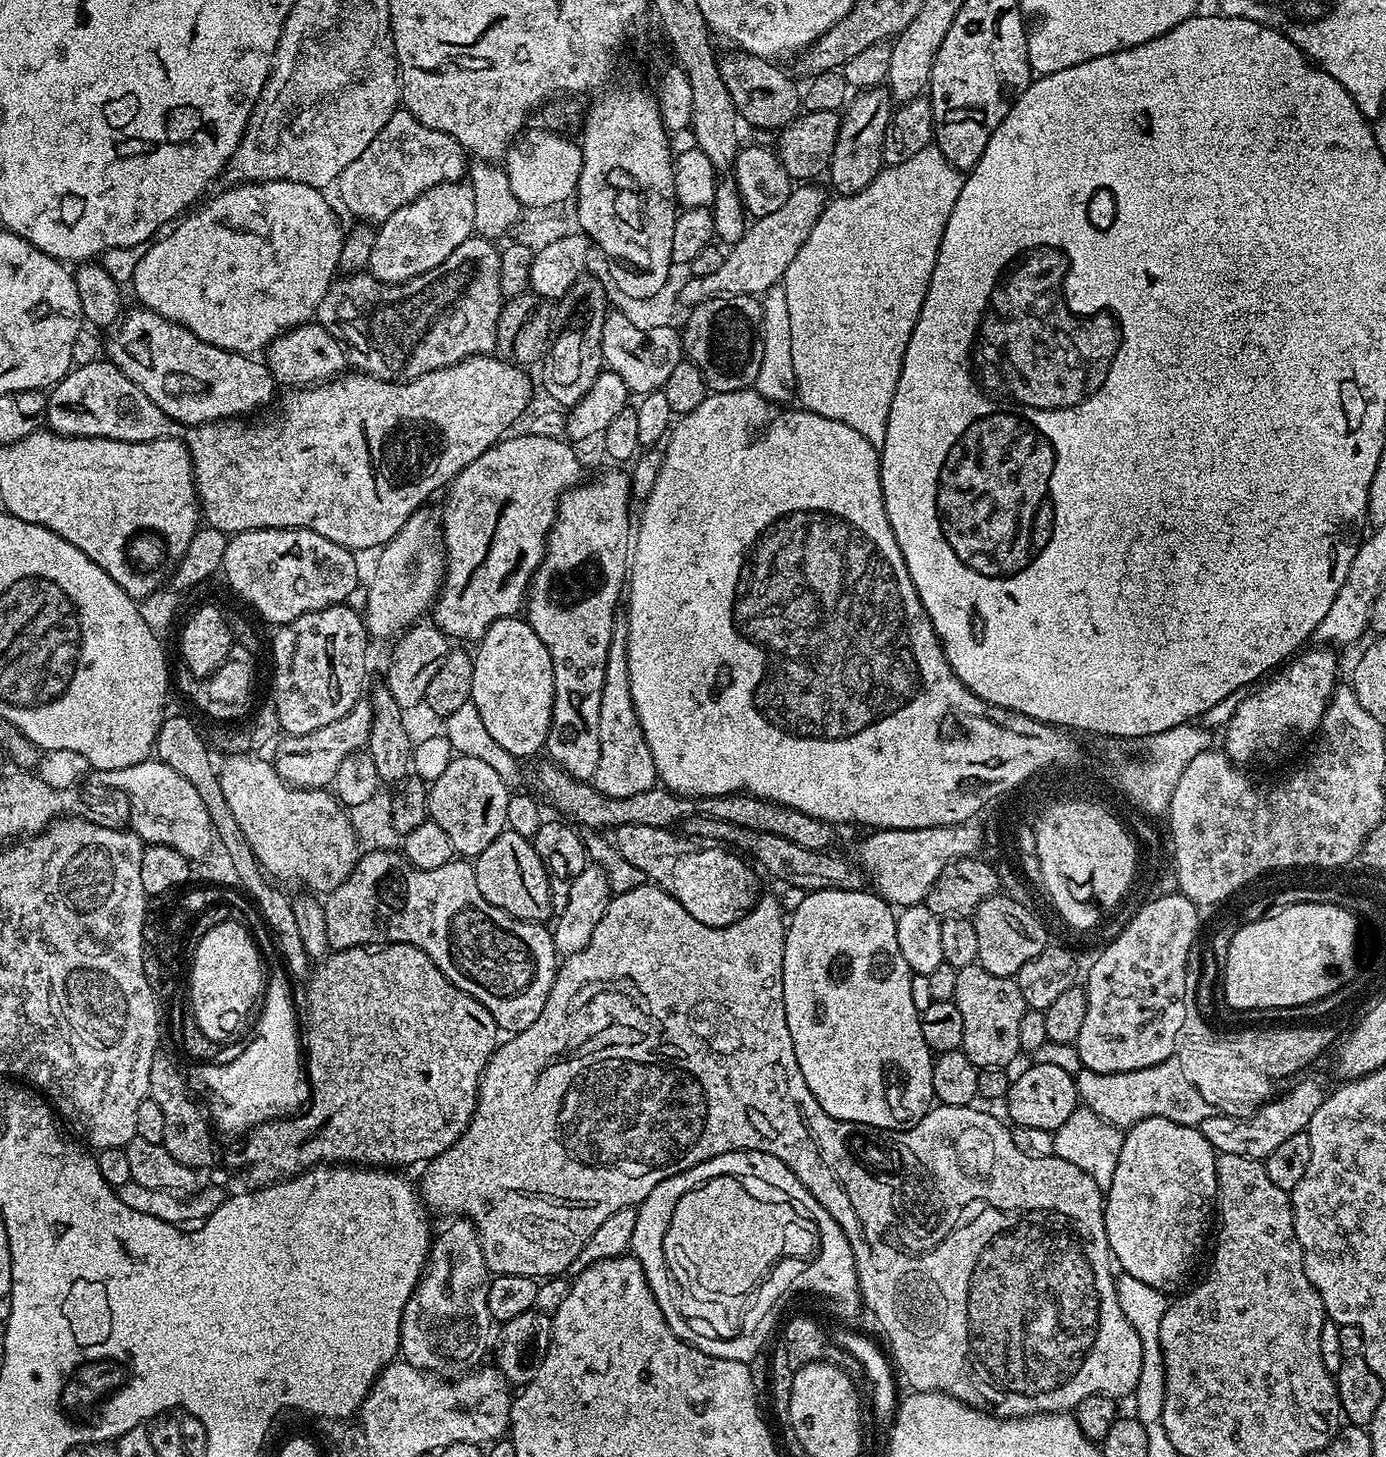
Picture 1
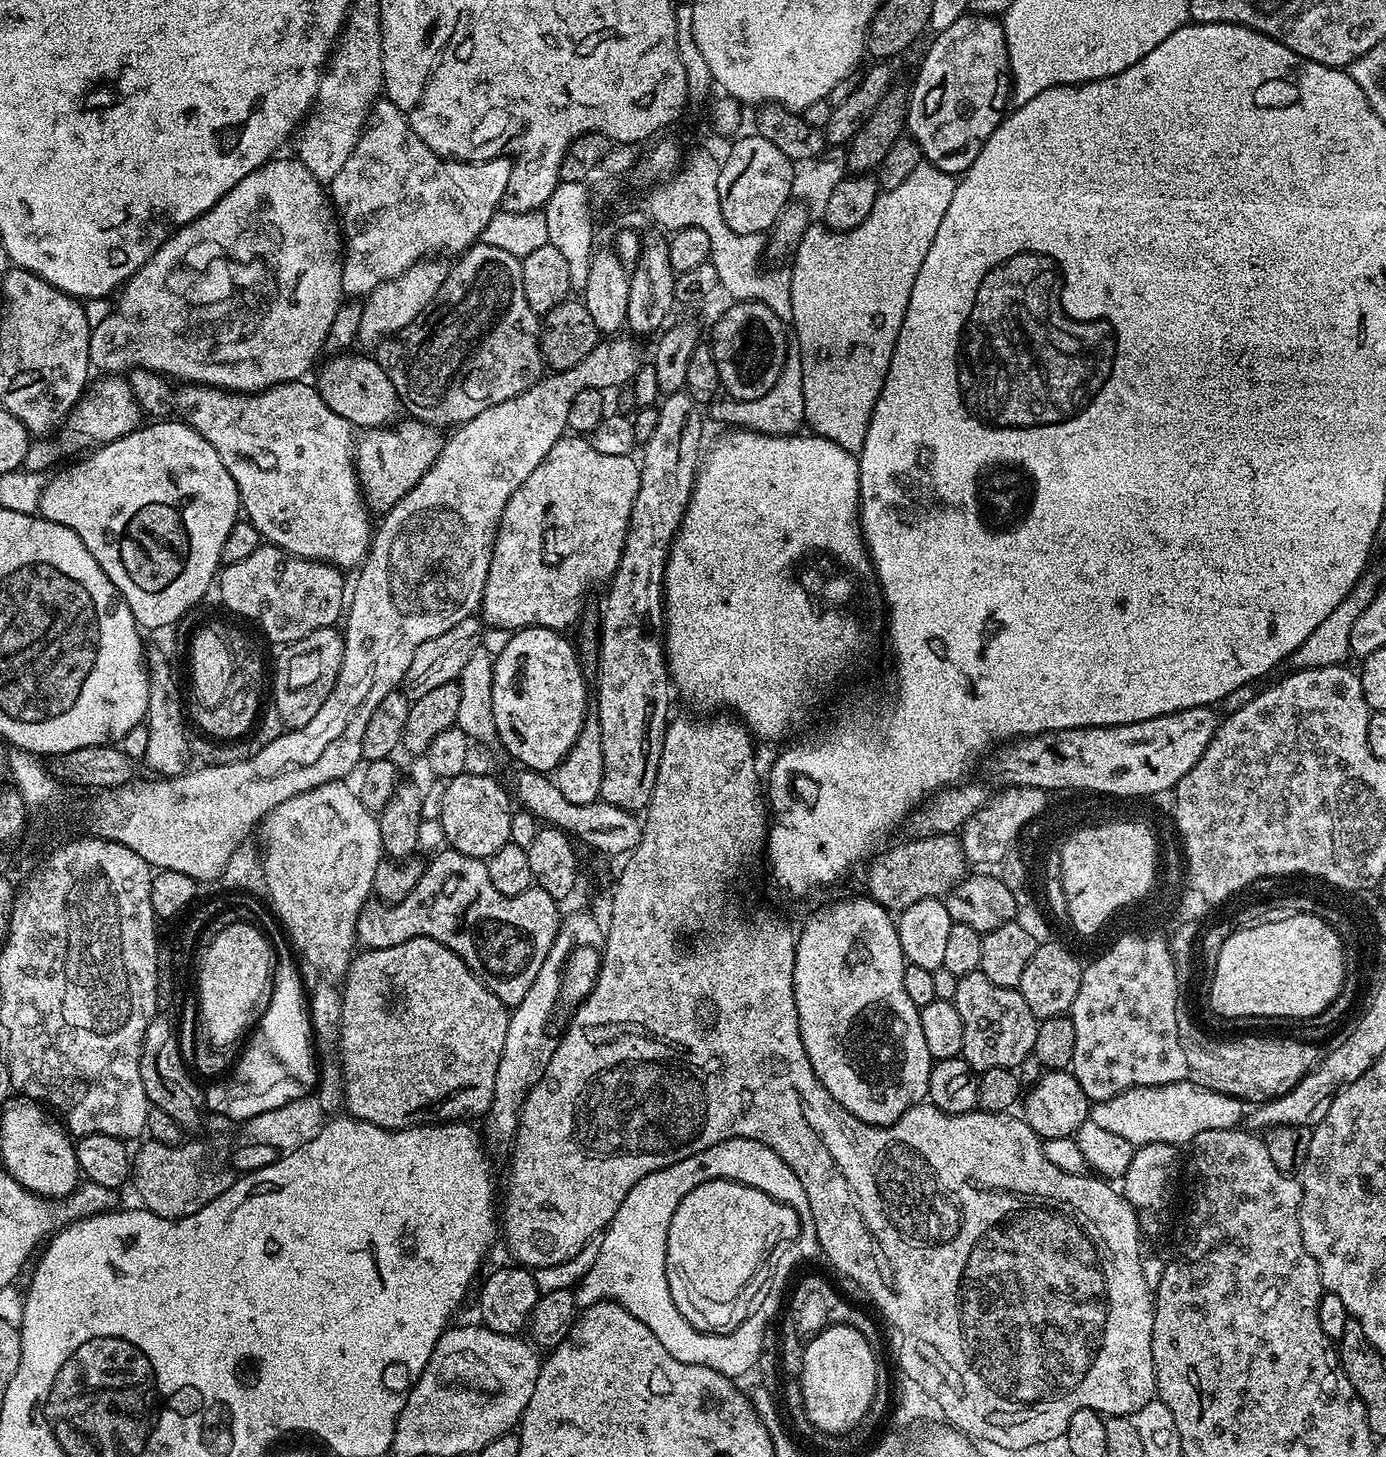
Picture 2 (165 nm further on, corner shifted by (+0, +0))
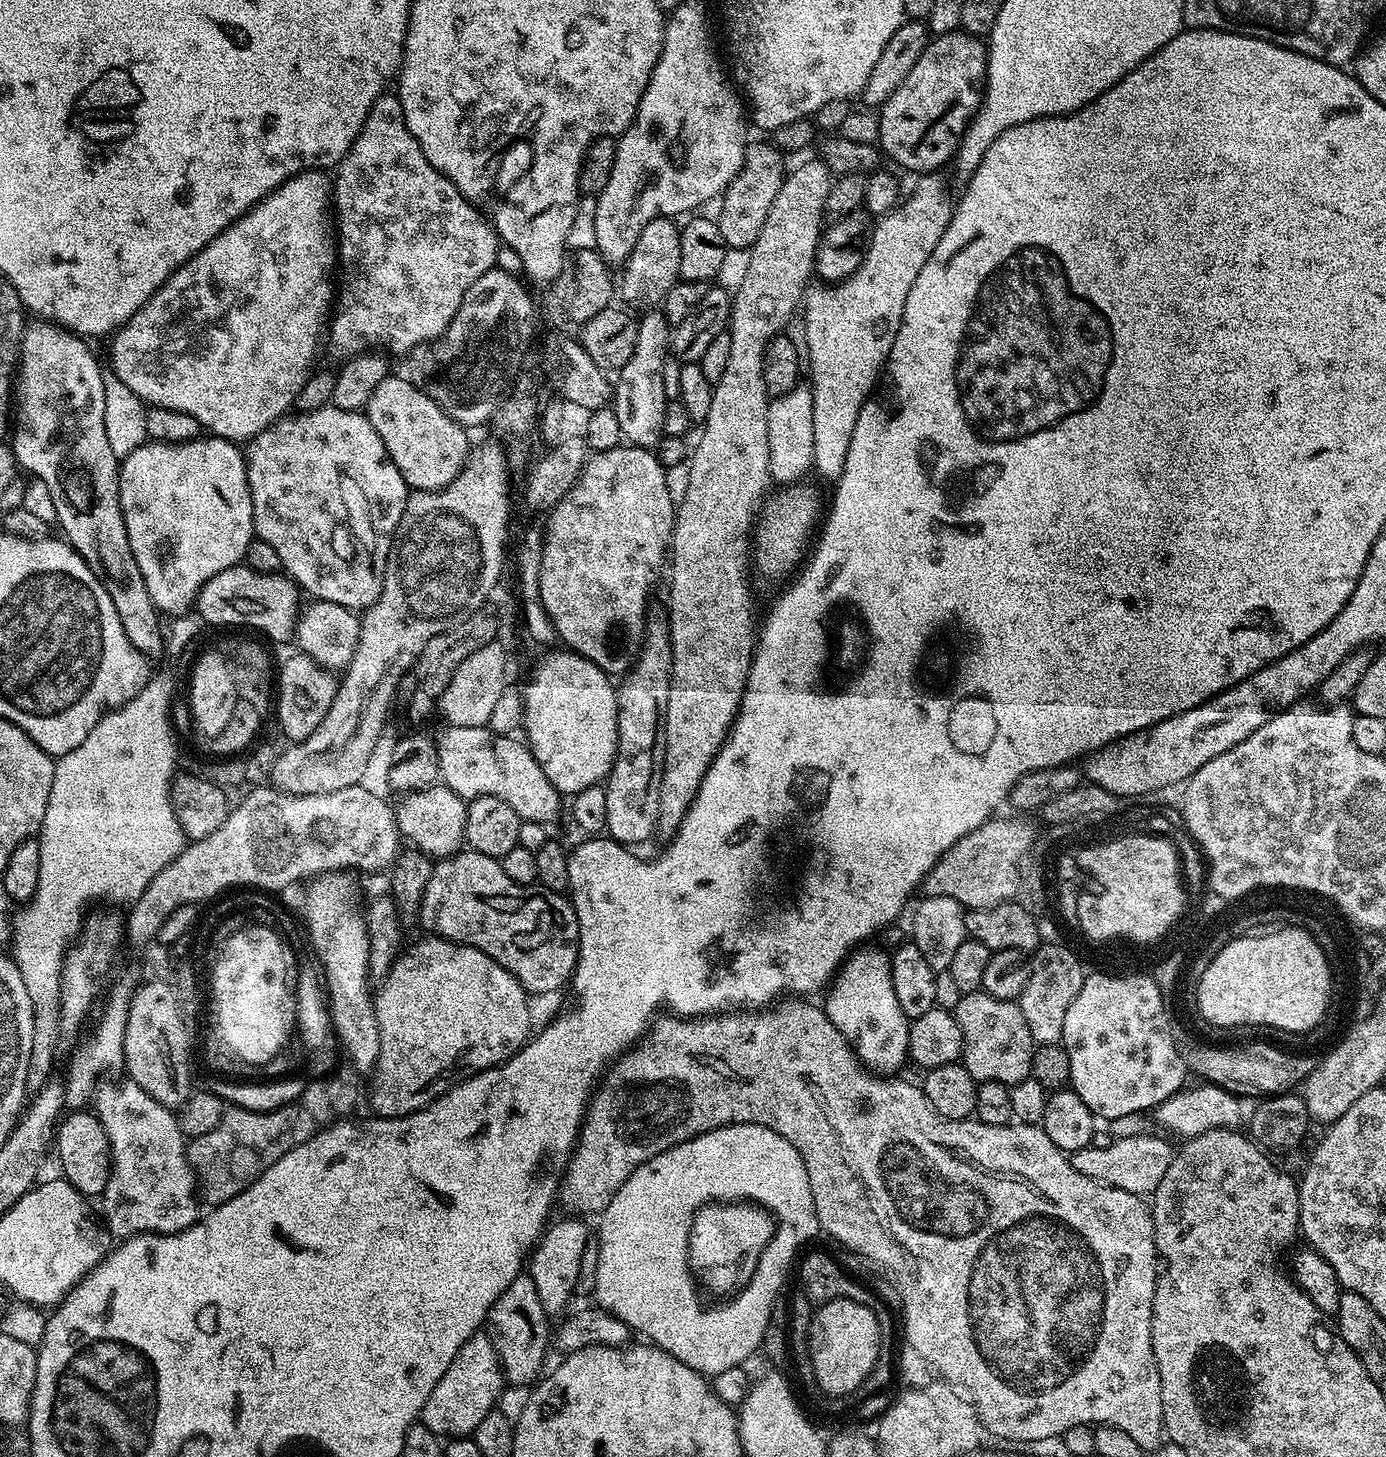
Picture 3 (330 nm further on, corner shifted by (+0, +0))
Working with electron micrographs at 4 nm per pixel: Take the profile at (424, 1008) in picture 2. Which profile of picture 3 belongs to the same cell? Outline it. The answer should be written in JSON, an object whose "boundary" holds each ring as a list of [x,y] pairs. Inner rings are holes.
{"boundary":[[[429,935],[412,949],[396,957],[391,970],[379,981],[374,992],[378,1018],[378,1062],[371,1073],[372,1108],[377,1117],[408,1116],[437,1100],[462,1081],[487,1068],[510,1059],[528,1043],[532,1028],[532,1012],[528,1009],[529,993],[494,958],[482,954],[469,944],[456,944]]]}

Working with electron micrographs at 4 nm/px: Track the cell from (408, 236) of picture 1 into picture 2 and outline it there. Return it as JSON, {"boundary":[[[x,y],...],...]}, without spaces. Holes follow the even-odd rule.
{"boundary":[[[417,262],[412,264],[401,276],[396,276],[393,280],[388,280],[384,284],[379,284],[374,291],[368,293],[366,299],[363,301],[362,326],[358,326],[358,334],[356,335],[357,341],[359,341],[361,345],[363,343],[377,343],[376,345],[379,345],[381,342],[403,333],[404,328],[410,326],[410,322],[414,322],[414,318],[418,318],[418,314],[422,314],[422,310],[426,310],[426,306],[430,306],[434,294],[438,294],[442,282],[448,277],[448,268],[445,267],[445,265],[428,263],[432,262]]]}

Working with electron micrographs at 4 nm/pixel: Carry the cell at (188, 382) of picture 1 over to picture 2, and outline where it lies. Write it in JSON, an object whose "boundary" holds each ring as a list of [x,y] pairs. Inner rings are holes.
{"boundary":[[[292,380],[289,384],[275,384],[264,392],[225,392],[223,388],[210,388],[199,384],[185,383],[177,387],[174,392],[174,408],[180,411],[183,423],[189,424],[194,431],[202,434],[214,450],[218,450],[218,458],[222,458],[222,466],[230,470],[234,482],[240,491],[240,503],[243,515],[253,526],[260,531],[261,537],[269,545],[281,548],[289,556],[301,556],[304,560],[320,560],[324,564],[332,564],[341,570],[355,569],[364,563],[364,557],[368,555],[369,547],[374,535],[374,524],[364,516],[366,501],[360,487],[360,477],[356,474],[354,463],[354,433],[353,425],[342,419],[326,402],[320,397],[319,392],[311,383],[304,380]]]}

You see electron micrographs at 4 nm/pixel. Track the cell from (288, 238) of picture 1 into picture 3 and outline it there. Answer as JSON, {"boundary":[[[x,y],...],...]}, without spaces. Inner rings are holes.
{"boundary":[[[309,170],[300,173],[299,176],[290,177],[282,186],[275,188],[265,200],[260,200],[248,213],[237,218],[225,232],[218,234],[218,238],[210,241],[197,256],[191,256],[184,265],[177,268],[169,279],[172,284],[165,282],[168,288],[161,286],[164,292],[157,290],[142,306],[142,310],[133,314],[111,337],[113,340],[110,367],[117,378],[124,382],[144,404],[192,415],[200,423],[201,429],[207,430],[213,436],[221,436],[224,440],[233,442],[253,440],[273,422],[289,415],[298,394],[306,386],[306,382],[317,367],[316,355],[320,352],[320,339],[322,341],[325,339],[326,329],[330,324],[329,313],[334,308],[334,265],[338,260],[338,244],[334,239],[334,220],[330,215],[333,204],[333,177],[324,170]]]}

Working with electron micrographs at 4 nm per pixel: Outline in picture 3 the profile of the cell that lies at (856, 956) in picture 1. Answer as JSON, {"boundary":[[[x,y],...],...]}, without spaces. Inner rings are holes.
{"boundary":[[[860,946],[840,965],[831,984],[826,989],[822,1000],[824,1012],[838,1026],[838,1030],[852,1045],[856,1057],[865,1068],[877,1074],[896,1074],[900,1067],[909,1063],[908,1054],[908,1025],[910,1023],[906,1014],[902,1014],[902,1006],[898,1006],[898,998],[894,995],[894,978],[892,977],[892,961],[889,953],[880,948]]]}

